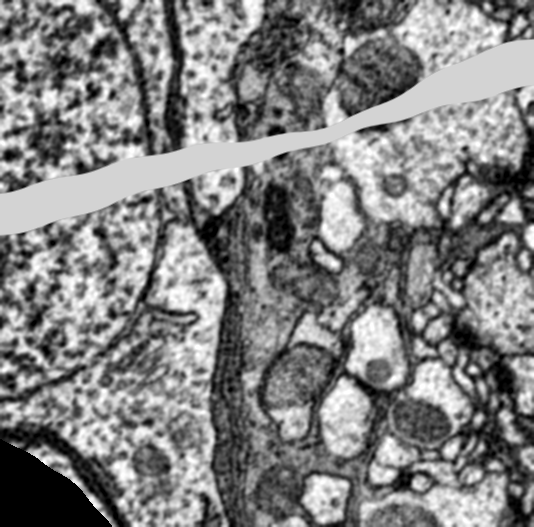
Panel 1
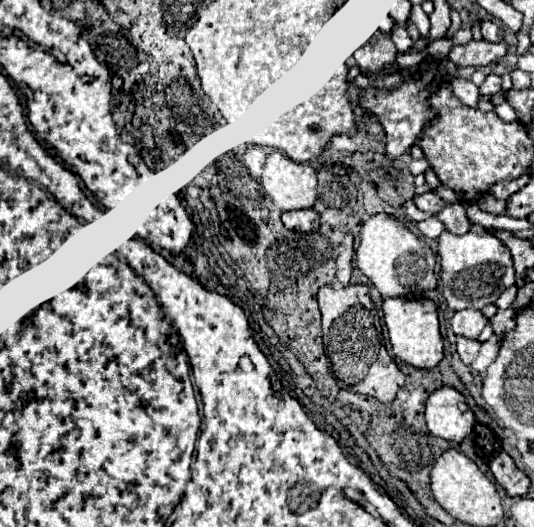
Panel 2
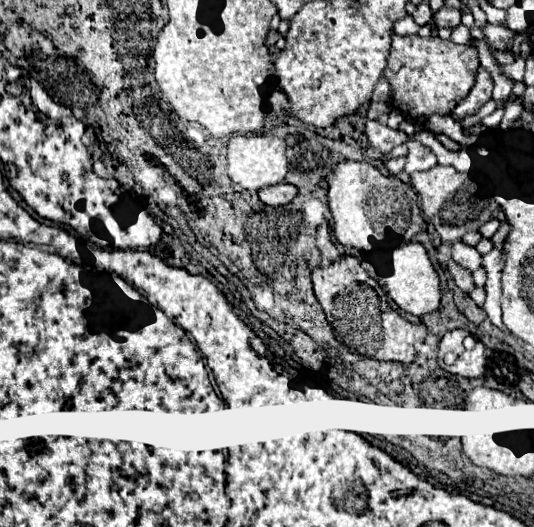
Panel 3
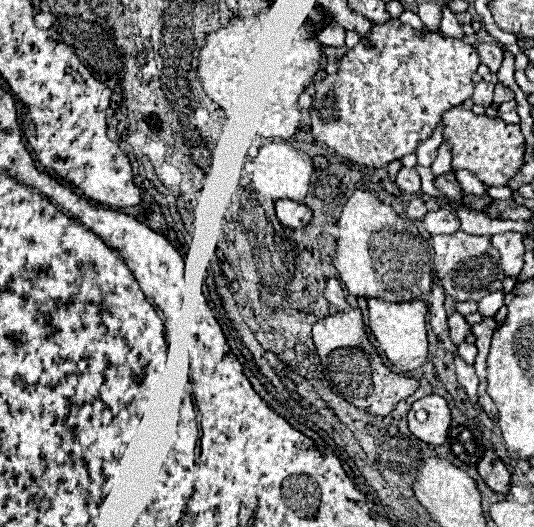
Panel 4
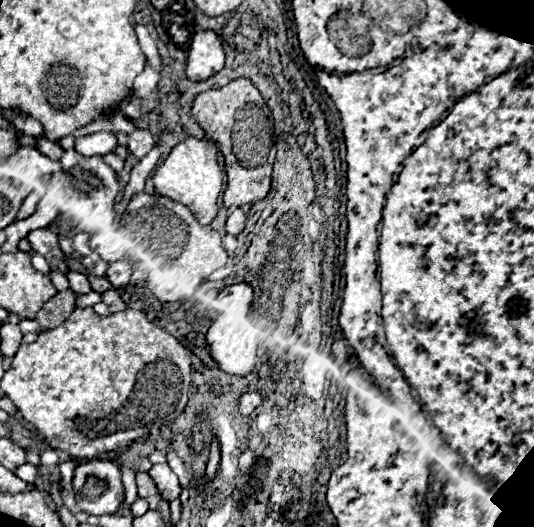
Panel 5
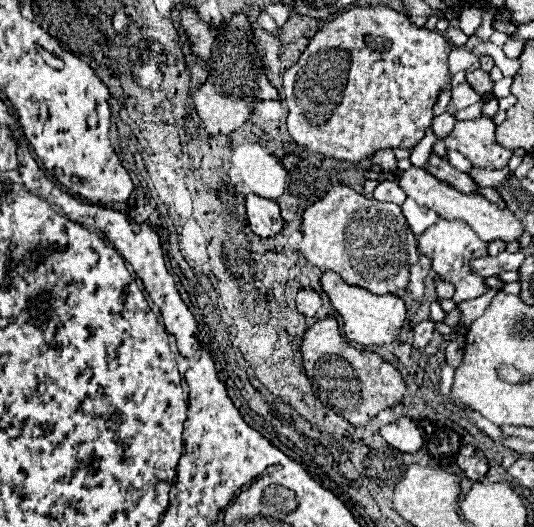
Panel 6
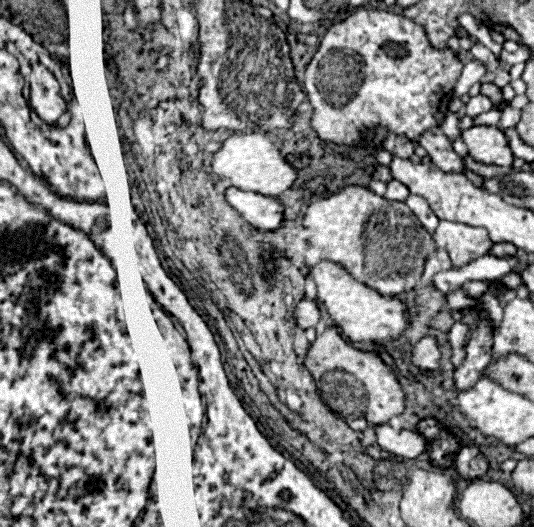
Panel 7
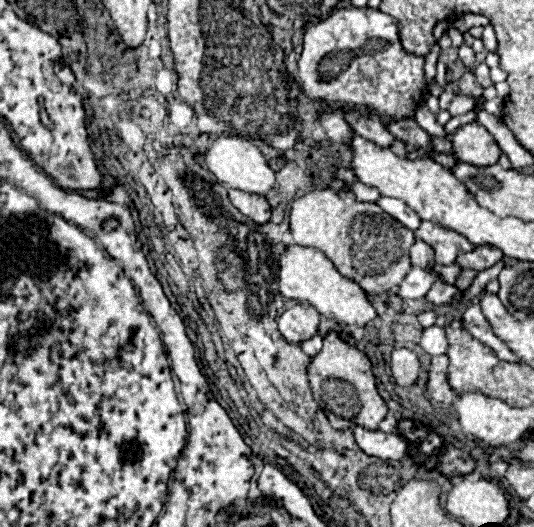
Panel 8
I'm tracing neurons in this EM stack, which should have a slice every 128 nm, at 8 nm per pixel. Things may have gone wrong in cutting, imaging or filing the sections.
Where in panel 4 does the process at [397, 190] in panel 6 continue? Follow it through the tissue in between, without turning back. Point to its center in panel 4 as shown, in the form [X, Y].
[416, 209]

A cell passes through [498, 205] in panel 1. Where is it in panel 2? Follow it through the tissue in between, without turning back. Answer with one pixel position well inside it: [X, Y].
[440, 21]

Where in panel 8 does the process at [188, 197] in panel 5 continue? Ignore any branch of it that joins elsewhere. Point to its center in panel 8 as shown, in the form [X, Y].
[305, 275]

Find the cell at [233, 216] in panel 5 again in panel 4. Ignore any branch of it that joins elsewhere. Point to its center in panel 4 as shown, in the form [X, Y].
[334, 295]

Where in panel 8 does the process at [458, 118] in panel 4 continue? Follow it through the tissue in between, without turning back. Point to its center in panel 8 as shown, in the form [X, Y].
[472, 143]

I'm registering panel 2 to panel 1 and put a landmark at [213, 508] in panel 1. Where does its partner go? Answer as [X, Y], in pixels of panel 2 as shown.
[380, 491]

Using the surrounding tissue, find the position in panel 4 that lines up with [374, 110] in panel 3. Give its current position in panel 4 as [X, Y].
[414, 162]

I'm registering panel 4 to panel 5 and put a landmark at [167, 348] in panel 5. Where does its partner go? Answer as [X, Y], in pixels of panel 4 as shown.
[334, 141]

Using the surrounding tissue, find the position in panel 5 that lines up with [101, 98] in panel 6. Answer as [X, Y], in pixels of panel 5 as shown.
[342, 491]

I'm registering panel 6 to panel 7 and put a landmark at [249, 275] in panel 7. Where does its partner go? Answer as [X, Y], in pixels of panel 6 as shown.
[245, 275]

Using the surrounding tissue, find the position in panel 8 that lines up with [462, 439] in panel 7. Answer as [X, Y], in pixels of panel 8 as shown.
[454, 437]

